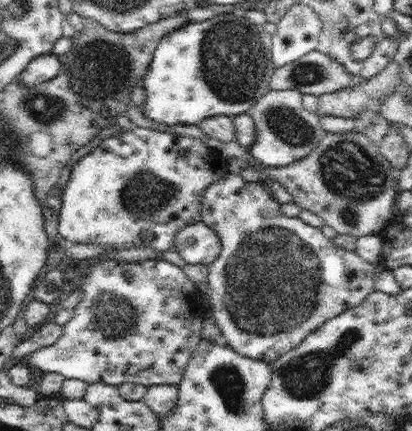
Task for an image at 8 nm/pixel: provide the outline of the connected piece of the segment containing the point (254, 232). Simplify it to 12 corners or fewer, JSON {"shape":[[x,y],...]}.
{"shape":[[226,173],[202,222],[226,345],[270,364],[376,289],[378,262]]}

